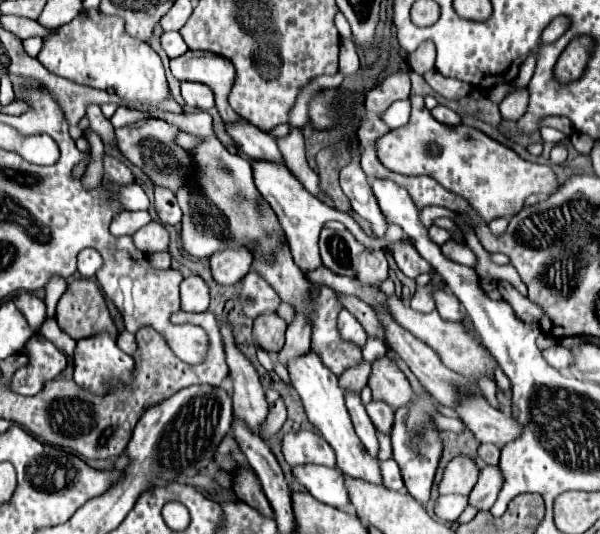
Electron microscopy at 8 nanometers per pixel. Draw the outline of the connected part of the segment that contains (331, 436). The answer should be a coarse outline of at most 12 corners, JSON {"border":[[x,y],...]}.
{"border":[[316,352],[288,360],[308,420],[344,476],[382,486],[338,376]]}

